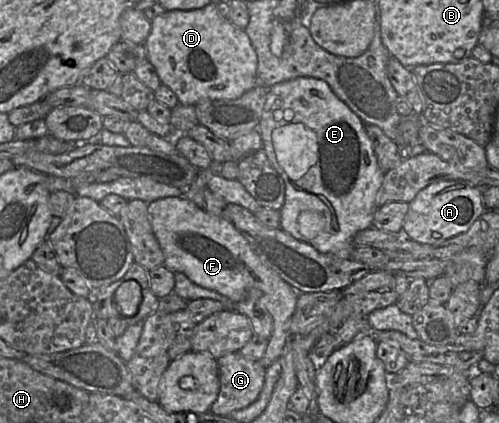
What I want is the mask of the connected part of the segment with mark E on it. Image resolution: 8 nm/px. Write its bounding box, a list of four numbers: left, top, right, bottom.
[258,77,384,259]

